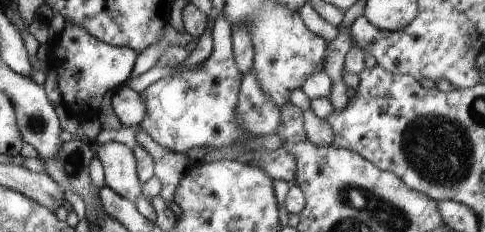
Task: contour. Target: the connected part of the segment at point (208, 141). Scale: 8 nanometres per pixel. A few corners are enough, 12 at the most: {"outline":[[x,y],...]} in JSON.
{"outline":[[232,25],[142,91],[154,142],[193,159],[248,135]]}

